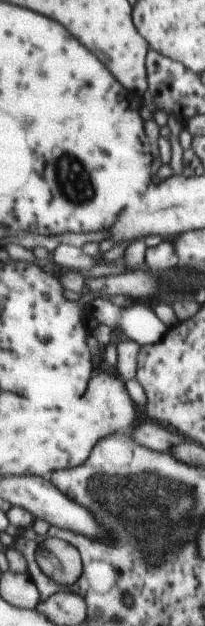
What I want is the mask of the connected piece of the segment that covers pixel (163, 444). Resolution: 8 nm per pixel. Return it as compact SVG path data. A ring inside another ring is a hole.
M157 422L147 423L135 428L131 434L141 445L155 451L169 451L171 447L185 441L177 430L169 431L170 428L165 427Z

